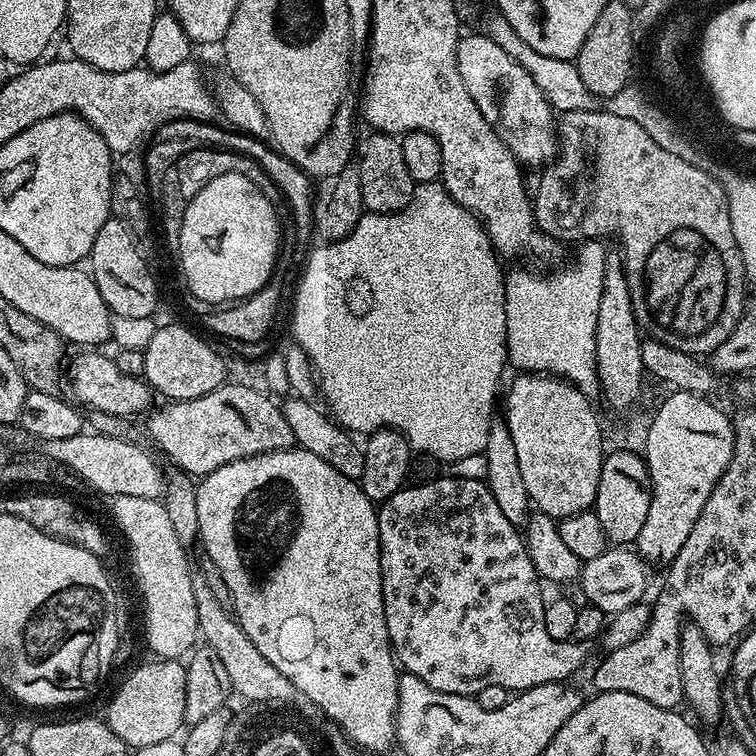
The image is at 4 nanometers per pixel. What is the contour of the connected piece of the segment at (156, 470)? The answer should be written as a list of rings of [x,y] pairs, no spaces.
[[[85,430],[74,438],[58,438],[47,441],[46,455],[48,459],[56,461],[57,465],[72,468],[76,476],[81,476],[96,492],[101,492],[105,498],[113,496],[133,496],[134,498],[150,498],[160,500],[164,494],[165,469],[160,469],[160,464],[144,448],[139,448],[133,439],[123,440],[113,436],[101,436],[91,430]]]

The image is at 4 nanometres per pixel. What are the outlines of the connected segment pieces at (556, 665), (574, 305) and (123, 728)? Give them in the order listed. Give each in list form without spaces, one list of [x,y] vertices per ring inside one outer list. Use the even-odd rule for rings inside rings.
[[[440,474],[423,482],[425,484],[409,483],[400,488],[379,505],[376,513],[380,527],[380,573],[386,630],[399,667],[409,676],[422,678],[422,682],[426,682],[426,686],[434,690],[470,697],[475,697],[486,686],[504,687],[509,693],[515,694],[534,686],[571,681],[573,679],[571,676],[588,660],[589,641],[555,640],[550,638],[550,634],[546,634],[544,625],[546,596],[540,593],[541,578],[534,570],[534,562],[530,562],[530,554],[528,547],[524,545],[521,529],[512,524],[510,518],[502,514],[502,510],[498,510],[498,502],[494,502],[494,494],[490,494],[487,483],[470,478],[454,478],[447,474]]]
[[[597,238],[585,240],[573,258],[572,264],[560,268],[557,272],[548,272],[539,276],[536,272],[527,272],[516,268],[507,273],[504,282],[506,298],[506,342],[508,358],[516,364],[544,364],[545,373],[558,376],[573,384],[579,392],[592,398],[597,395],[600,379],[596,373],[596,315],[598,302],[602,302],[602,278],[606,270],[606,258],[609,249],[604,249],[605,241]]]
[[[152,658],[149,664],[140,664],[120,684],[120,689],[112,696],[108,704],[106,723],[129,749],[151,746],[156,742],[166,742],[177,735],[180,727],[185,727],[186,721],[186,667],[176,658]]]

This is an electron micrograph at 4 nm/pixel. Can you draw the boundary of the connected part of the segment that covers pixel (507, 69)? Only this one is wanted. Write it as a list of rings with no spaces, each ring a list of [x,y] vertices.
[[[483,34],[475,35],[461,35],[456,47],[458,74],[462,74],[462,83],[466,86],[470,98],[474,98],[474,106],[478,106],[478,110],[482,110],[485,122],[496,131],[500,136],[500,141],[508,147],[509,152],[521,165],[547,165],[558,152],[557,113],[542,94],[542,90],[538,90],[538,82],[534,82],[534,78],[530,78],[530,74],[526,74],[526,70],[514,58],[510,58],[510,54],[506,54],[506,50],[502,50],[502,46],[498,46],[498,42],[494,42],[489,36]]]

